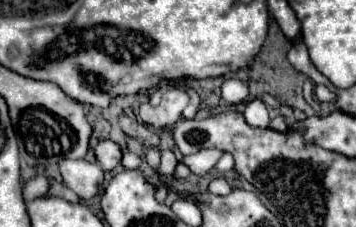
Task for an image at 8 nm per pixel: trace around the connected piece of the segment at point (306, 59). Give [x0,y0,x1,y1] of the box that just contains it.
[288,42,330,86]

